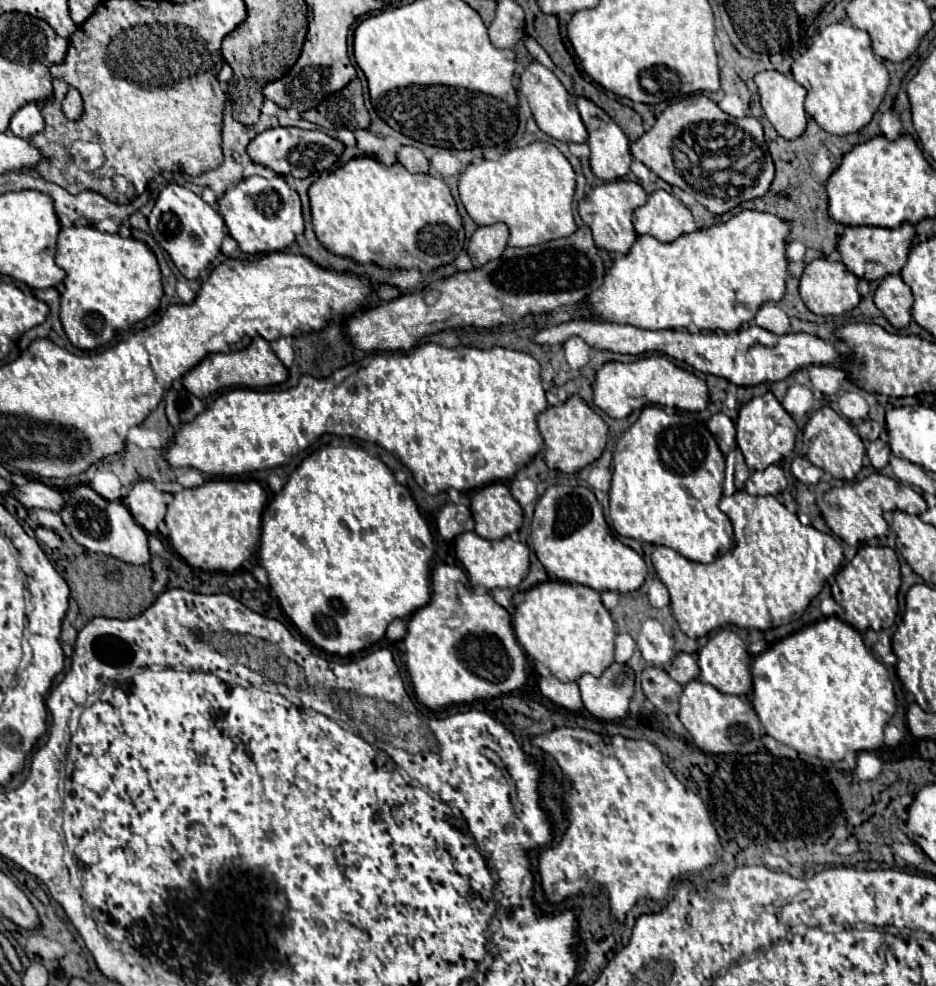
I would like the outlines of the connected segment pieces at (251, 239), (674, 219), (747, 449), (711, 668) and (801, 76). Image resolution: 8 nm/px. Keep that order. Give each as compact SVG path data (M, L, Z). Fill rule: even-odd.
M262 176L244 178L232 190L228 190L218 204L218 212L224 218L230 236L238 242L242 252L252 256L280 252L296 240L296 234L304 232L300 196L288 188L282 176L274 176L270 180Z
M666 190L650 194L648 202L634 210L634 228L638 234L650 234L660 242L672 242L686 232L696 232L692 212L682 200Z
M768 392L764 396L752 398L740 408L740 416L736 420L736 442L750 470L764 470L766 466L776 464L782 458L790 456L790 452L794 450L794 438L796 438L796 422L780 406L774 394Z
M718 630L710 636L708 644L698 652L700 664L700 680L712 684L724 694L748 694L752 690L752 674L750 674L750 654L744 648L744 642L732 630Z
M848 22L826 26L814 44L792 64L792 76L808 90L806 112L830 134L850 134L862 130L878 110L890 76L884 60L874 54L868 32Z

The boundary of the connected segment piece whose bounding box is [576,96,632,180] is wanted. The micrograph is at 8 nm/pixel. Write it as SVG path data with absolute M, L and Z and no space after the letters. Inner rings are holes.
M576 96L576 104L582 116L582 122L588 130L588 146L590 146L590 166L592 172L602 178L602 180L618 180L622 176L626 176L630 172L630 164L632 164L632 154L630 154L630 142L626 138L626 134L618 128L618 124L602 110L598 108L592 100L584 98L584 96Z

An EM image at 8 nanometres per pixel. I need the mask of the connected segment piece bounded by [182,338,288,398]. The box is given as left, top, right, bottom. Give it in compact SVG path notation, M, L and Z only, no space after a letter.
M254 338L254 342L246 350L238 350L238 352L230 352L230 354L208 354L196 368L192 368L188 374L184 374L182 384L190 394L194 394L198 398L206 398L220 388L236 388L236 386L266 388L266 386L282 384L286 378L288 378L286 366L272 352L270 344L264 338Z

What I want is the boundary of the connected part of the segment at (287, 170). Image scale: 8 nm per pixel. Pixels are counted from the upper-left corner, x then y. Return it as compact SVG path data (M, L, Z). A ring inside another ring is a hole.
M270 128L262 134L258 134L250 144L248 144L248 154L256 164L268 166L278 174L290 174L294 178L306 178L314 172L322 172L332 168L342 152L346 150L346 146L336 140L330 138L328 134L320 132L320 130L300 130L300 128Z

